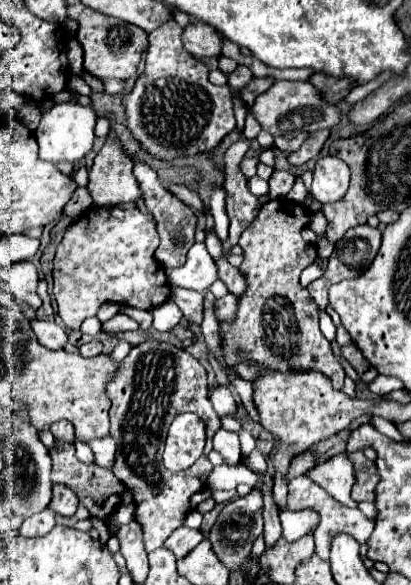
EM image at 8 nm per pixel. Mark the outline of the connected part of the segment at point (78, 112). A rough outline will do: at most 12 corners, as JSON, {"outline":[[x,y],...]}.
{"outline":[[55,104],[35,130],[37,156],[77,164],[93,148],[91,108]]}

